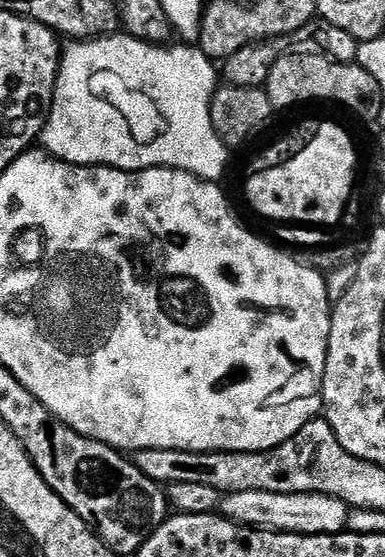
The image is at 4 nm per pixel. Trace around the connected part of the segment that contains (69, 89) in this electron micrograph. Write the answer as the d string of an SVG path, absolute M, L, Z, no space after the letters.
M126 33L110 34L107 37L94 38L89 42L82 42L74 51L73 57L77 60L74 69L66 68L63 73L63 83L58 84L53 96L53 112L49 114L49 122L45 124L39 138L45 152L61 161L72 165L109 165L113 169L137 172L143 169L168 168L179 169L187 173L193 173L205 181L220 182L229 165L231 151L227 145L219 139L214 124L211 123L210 103L219 87L219 71L216 64L198 47L193 45L153 45L147 41L137 40Z

